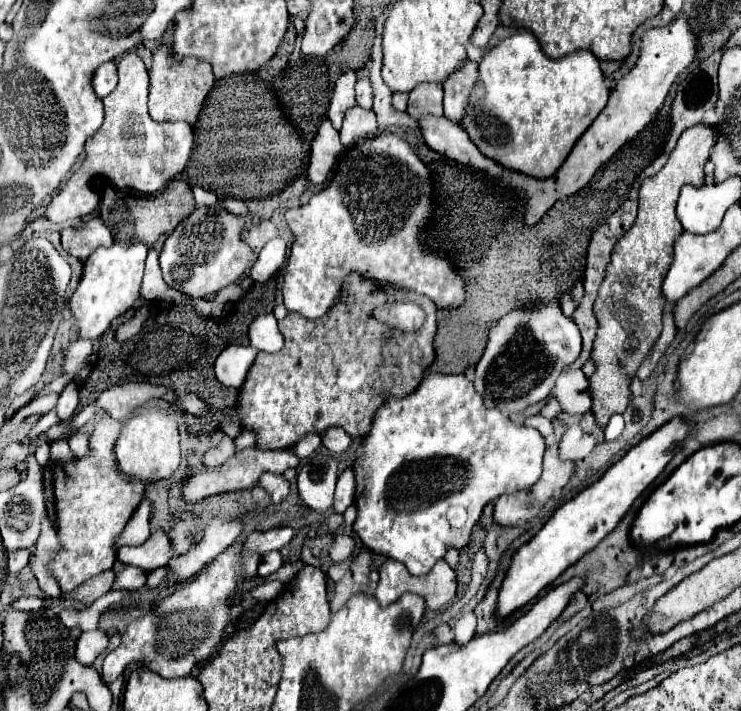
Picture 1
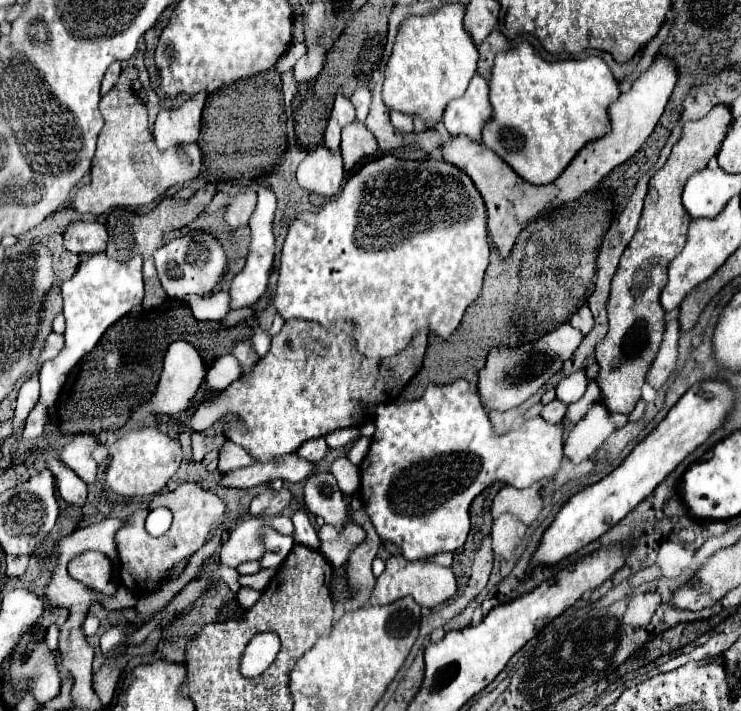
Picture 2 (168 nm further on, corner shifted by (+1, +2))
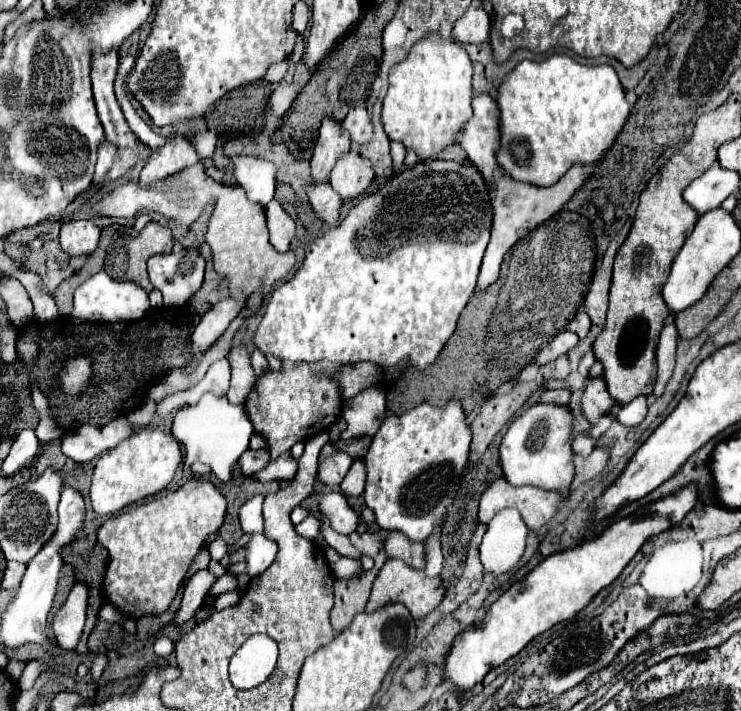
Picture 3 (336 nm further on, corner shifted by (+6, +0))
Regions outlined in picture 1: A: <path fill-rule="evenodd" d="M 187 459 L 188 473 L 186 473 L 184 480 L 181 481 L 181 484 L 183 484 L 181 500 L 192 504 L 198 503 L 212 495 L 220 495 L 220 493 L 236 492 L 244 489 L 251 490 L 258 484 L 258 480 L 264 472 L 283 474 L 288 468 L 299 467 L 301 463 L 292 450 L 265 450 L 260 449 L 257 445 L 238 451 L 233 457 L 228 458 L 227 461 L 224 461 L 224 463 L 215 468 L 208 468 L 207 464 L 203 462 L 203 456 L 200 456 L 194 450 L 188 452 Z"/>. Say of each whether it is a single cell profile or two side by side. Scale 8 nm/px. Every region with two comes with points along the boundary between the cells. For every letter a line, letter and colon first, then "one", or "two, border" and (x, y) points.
A: one

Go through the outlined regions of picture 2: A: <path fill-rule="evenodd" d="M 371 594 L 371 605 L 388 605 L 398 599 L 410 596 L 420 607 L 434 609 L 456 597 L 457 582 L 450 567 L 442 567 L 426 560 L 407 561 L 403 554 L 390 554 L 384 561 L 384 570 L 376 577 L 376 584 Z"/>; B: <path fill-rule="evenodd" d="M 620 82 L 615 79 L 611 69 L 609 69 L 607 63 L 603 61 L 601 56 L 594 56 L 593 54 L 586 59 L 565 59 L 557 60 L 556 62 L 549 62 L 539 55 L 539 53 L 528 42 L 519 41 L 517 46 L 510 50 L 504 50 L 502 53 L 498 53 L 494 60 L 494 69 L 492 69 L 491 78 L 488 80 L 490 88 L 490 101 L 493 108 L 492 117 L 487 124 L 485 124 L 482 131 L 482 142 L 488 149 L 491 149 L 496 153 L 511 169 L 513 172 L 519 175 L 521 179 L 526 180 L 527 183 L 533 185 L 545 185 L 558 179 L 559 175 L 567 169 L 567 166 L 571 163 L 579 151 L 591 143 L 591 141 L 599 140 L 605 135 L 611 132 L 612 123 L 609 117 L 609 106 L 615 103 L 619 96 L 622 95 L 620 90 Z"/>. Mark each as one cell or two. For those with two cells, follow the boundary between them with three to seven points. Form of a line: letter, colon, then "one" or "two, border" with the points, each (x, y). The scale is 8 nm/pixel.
A: one
B: one

